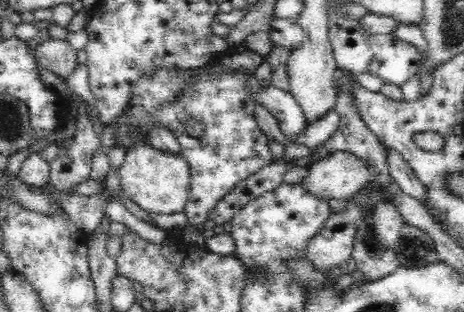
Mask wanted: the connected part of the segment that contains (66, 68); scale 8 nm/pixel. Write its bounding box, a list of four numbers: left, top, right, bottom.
[35,35,76,78]

